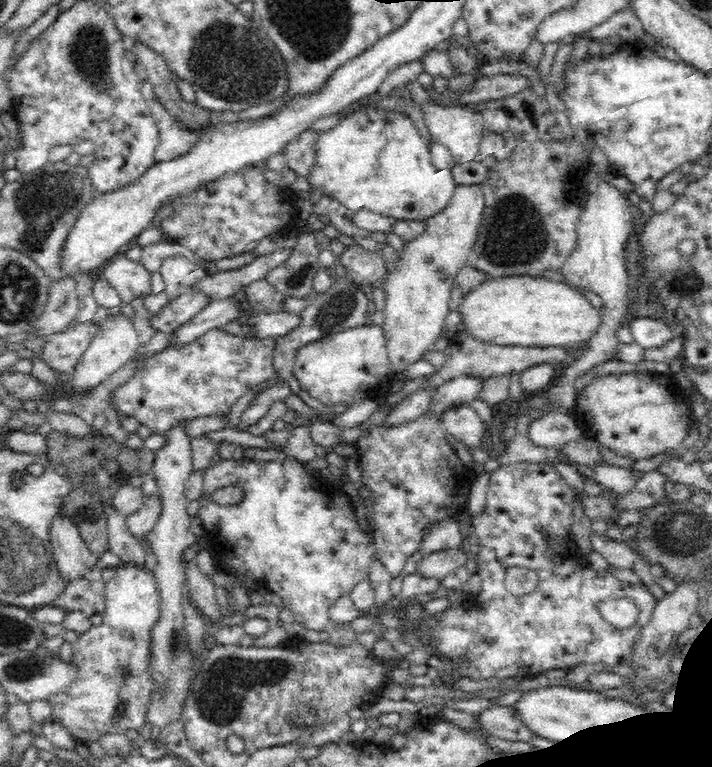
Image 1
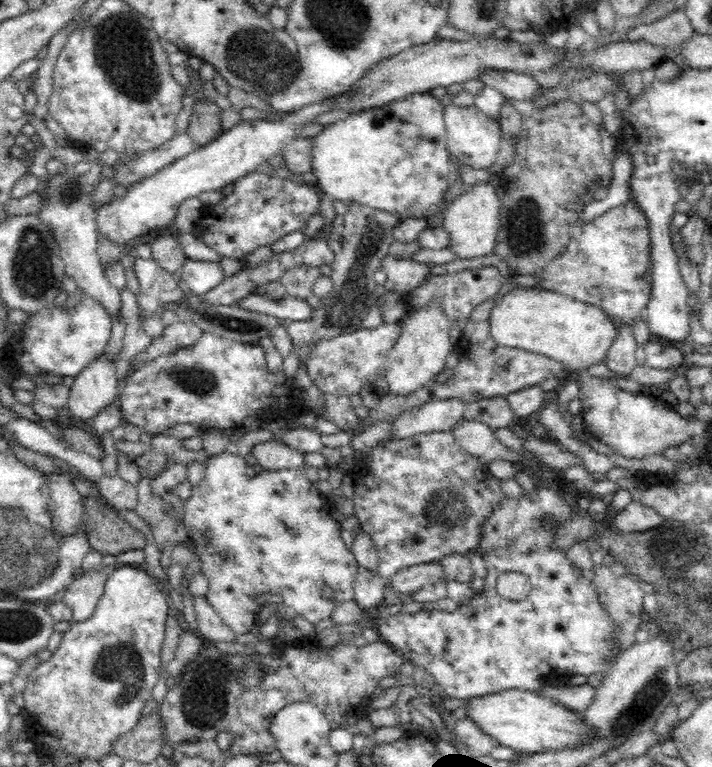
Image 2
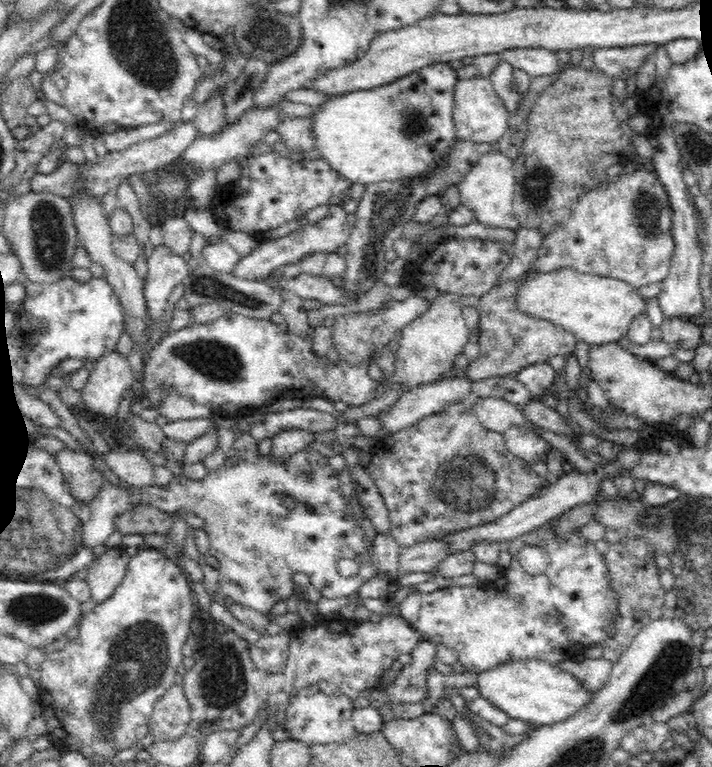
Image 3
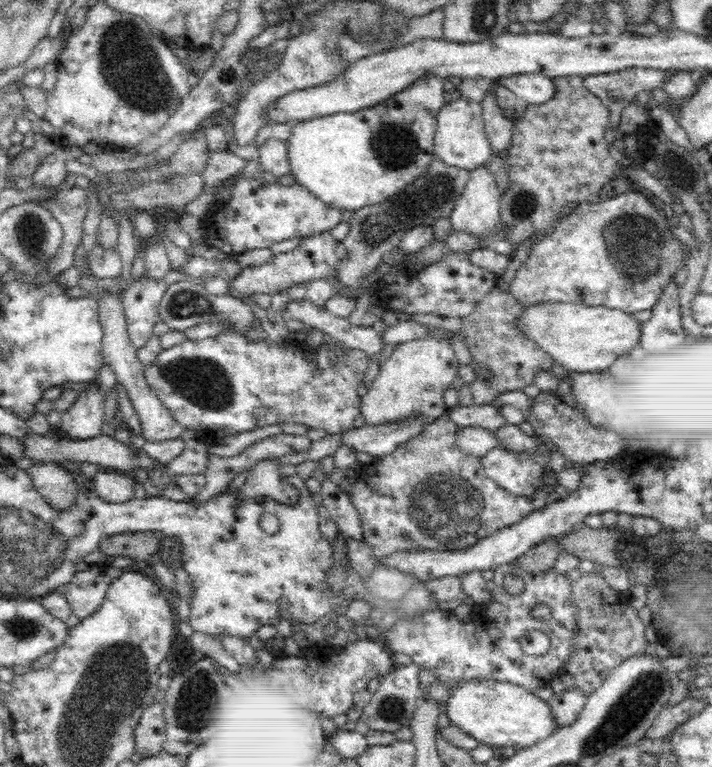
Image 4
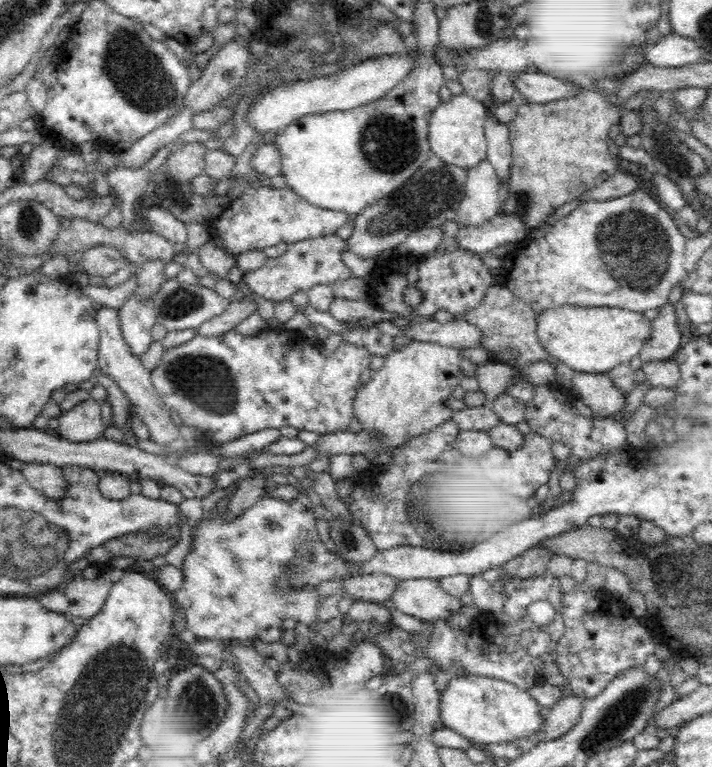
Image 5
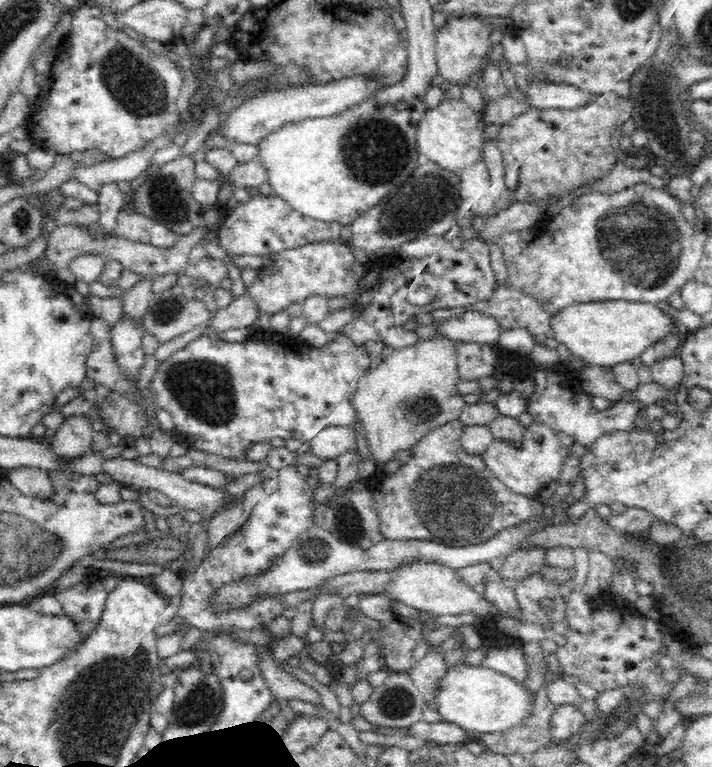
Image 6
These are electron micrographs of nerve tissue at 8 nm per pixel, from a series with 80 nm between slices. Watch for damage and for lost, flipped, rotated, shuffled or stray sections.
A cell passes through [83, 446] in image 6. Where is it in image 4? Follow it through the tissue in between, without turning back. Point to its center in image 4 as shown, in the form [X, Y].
[85, 420]

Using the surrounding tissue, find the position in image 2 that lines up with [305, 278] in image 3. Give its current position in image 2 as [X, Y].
[290, 301]

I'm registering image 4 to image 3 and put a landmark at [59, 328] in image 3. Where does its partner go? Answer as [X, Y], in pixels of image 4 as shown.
[43, 346]

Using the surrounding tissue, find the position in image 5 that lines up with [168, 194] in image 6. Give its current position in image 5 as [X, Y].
[174, 187]

